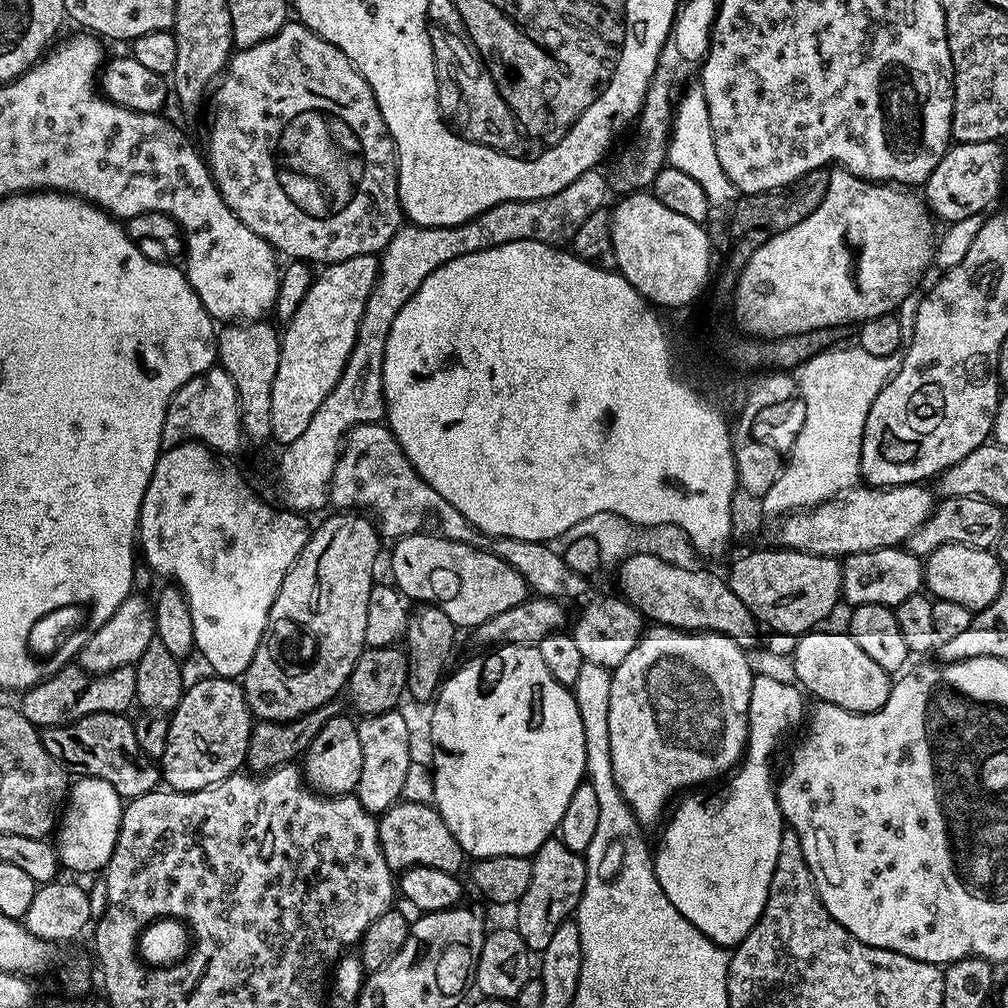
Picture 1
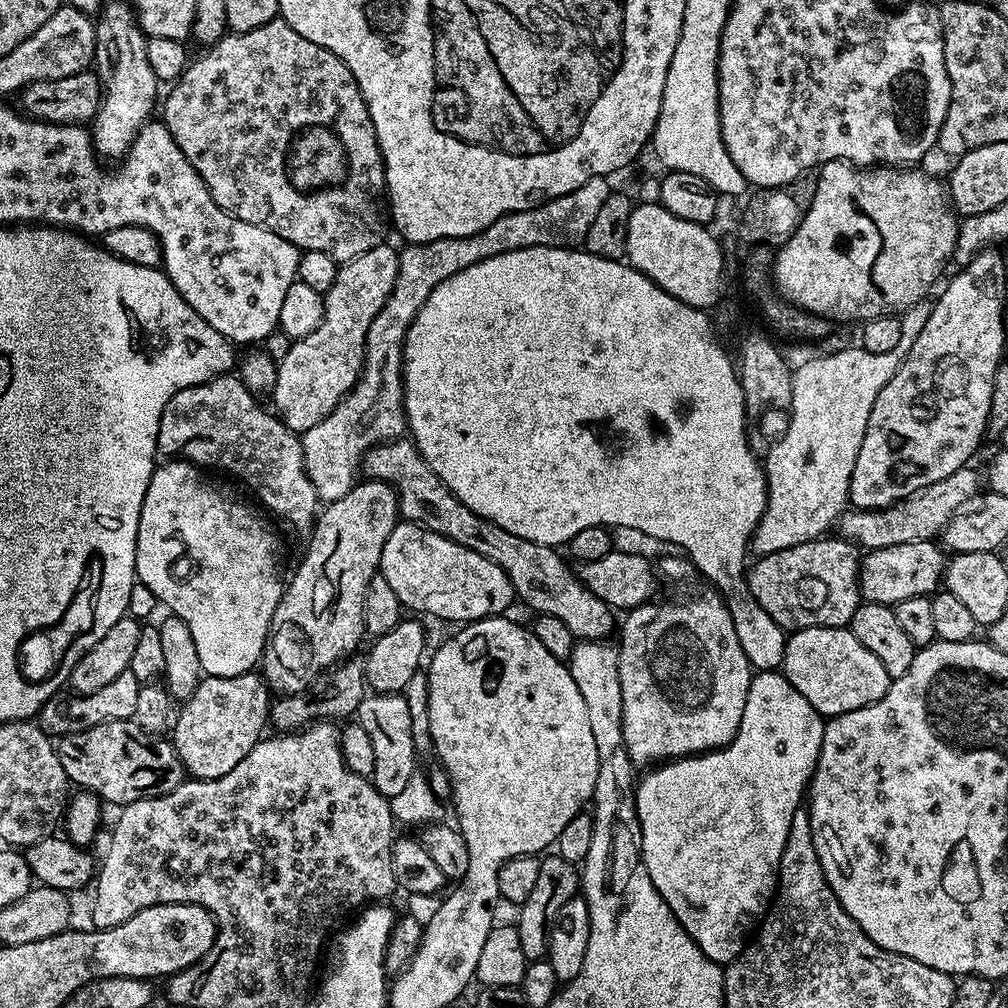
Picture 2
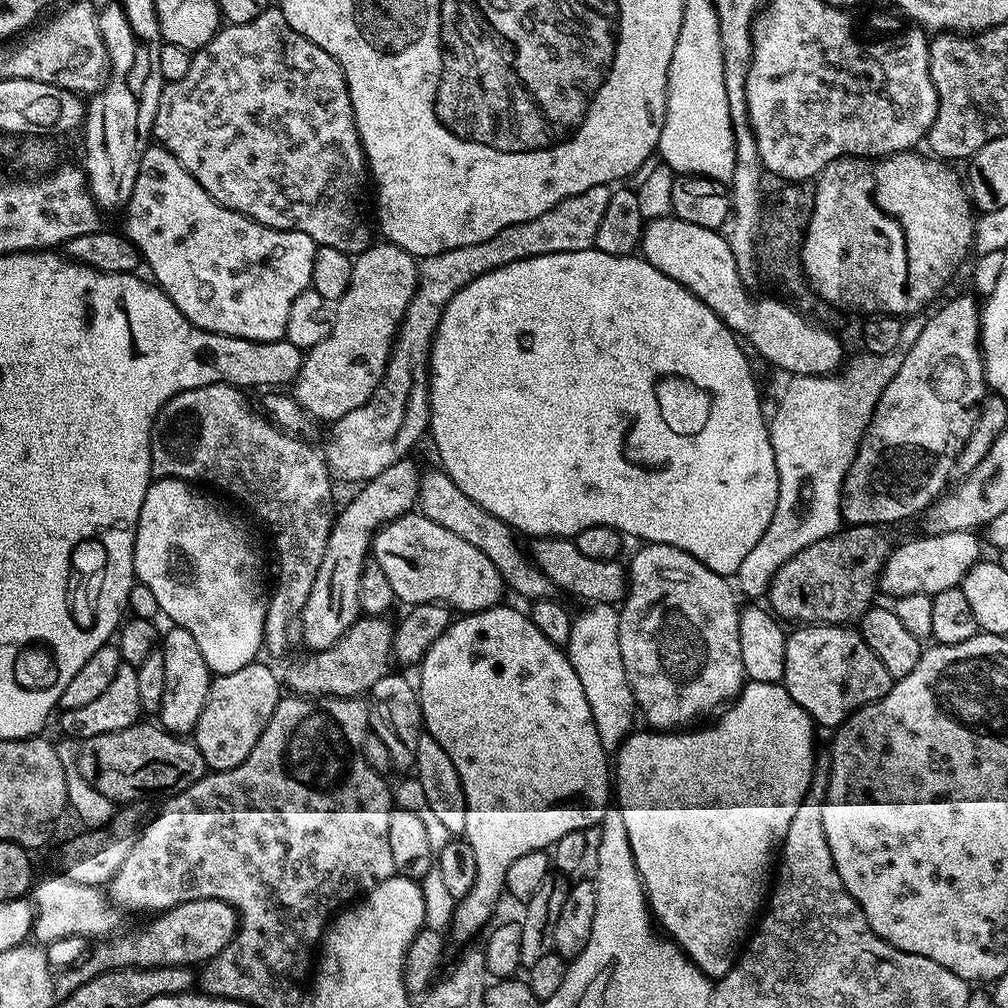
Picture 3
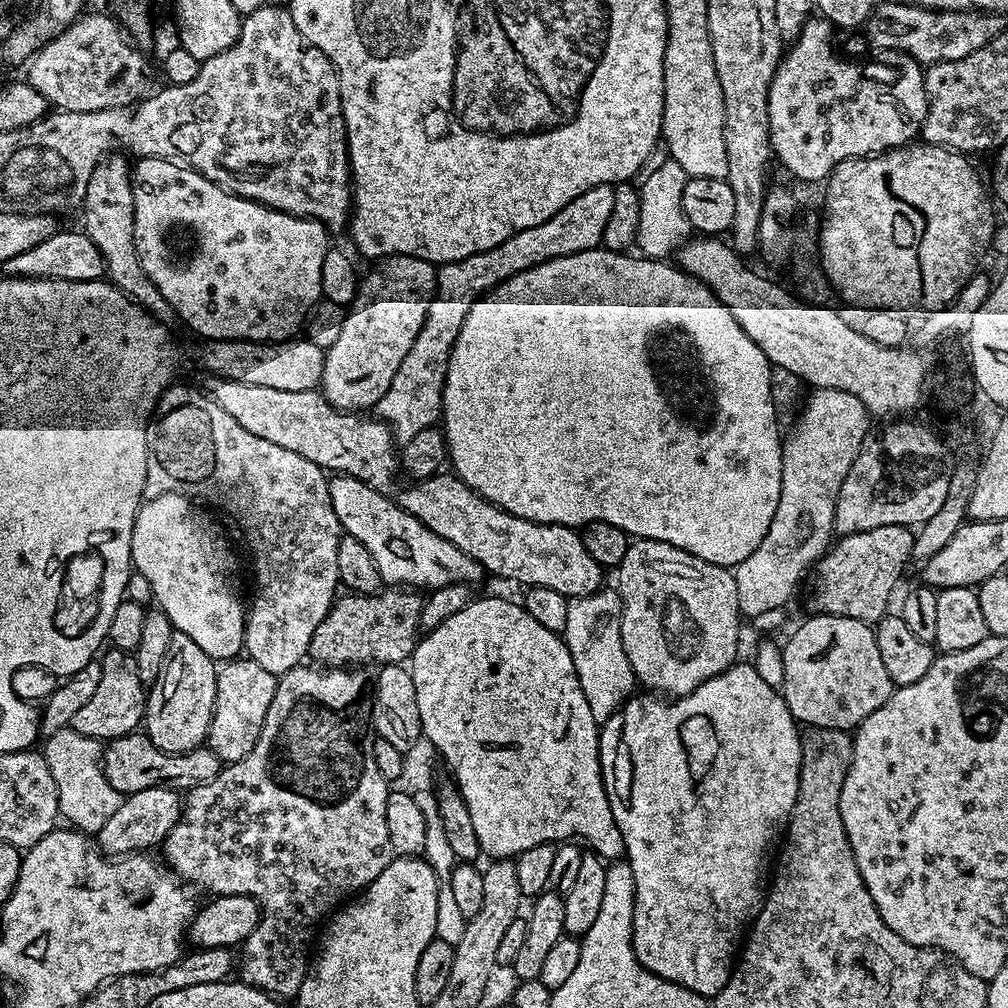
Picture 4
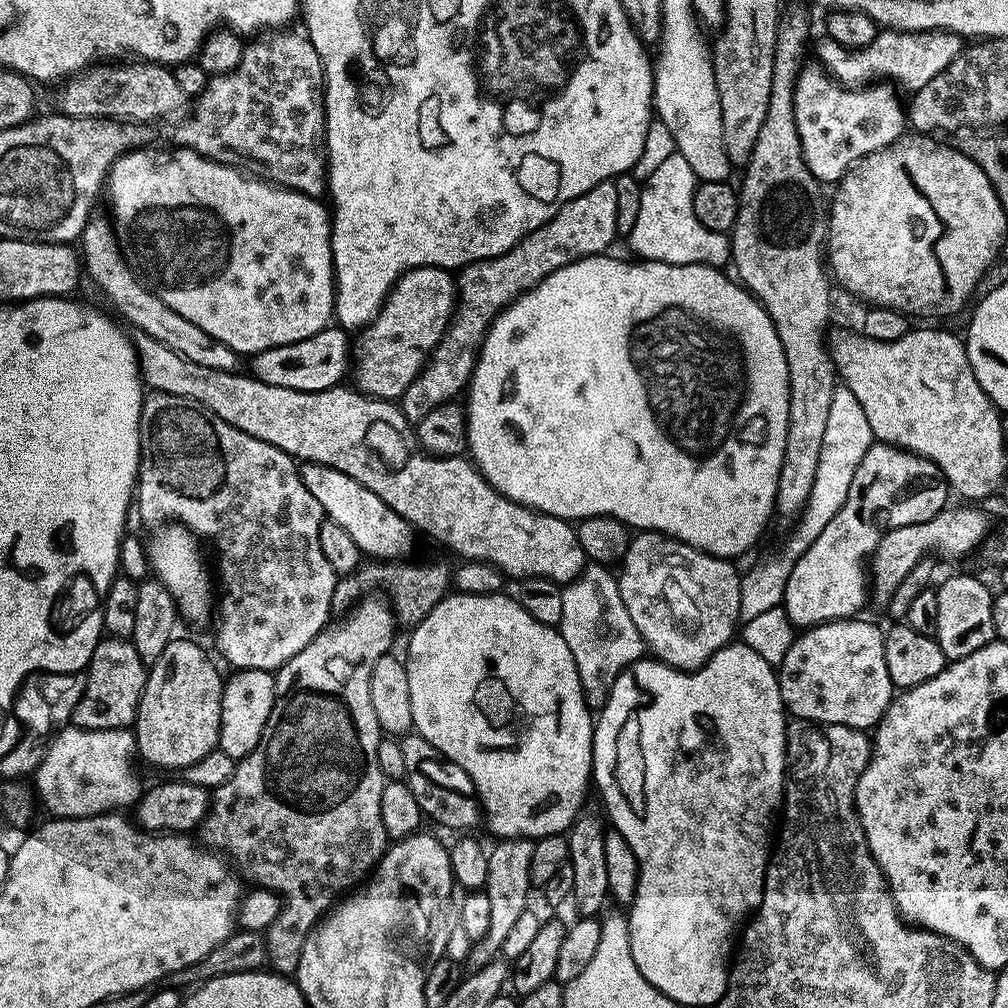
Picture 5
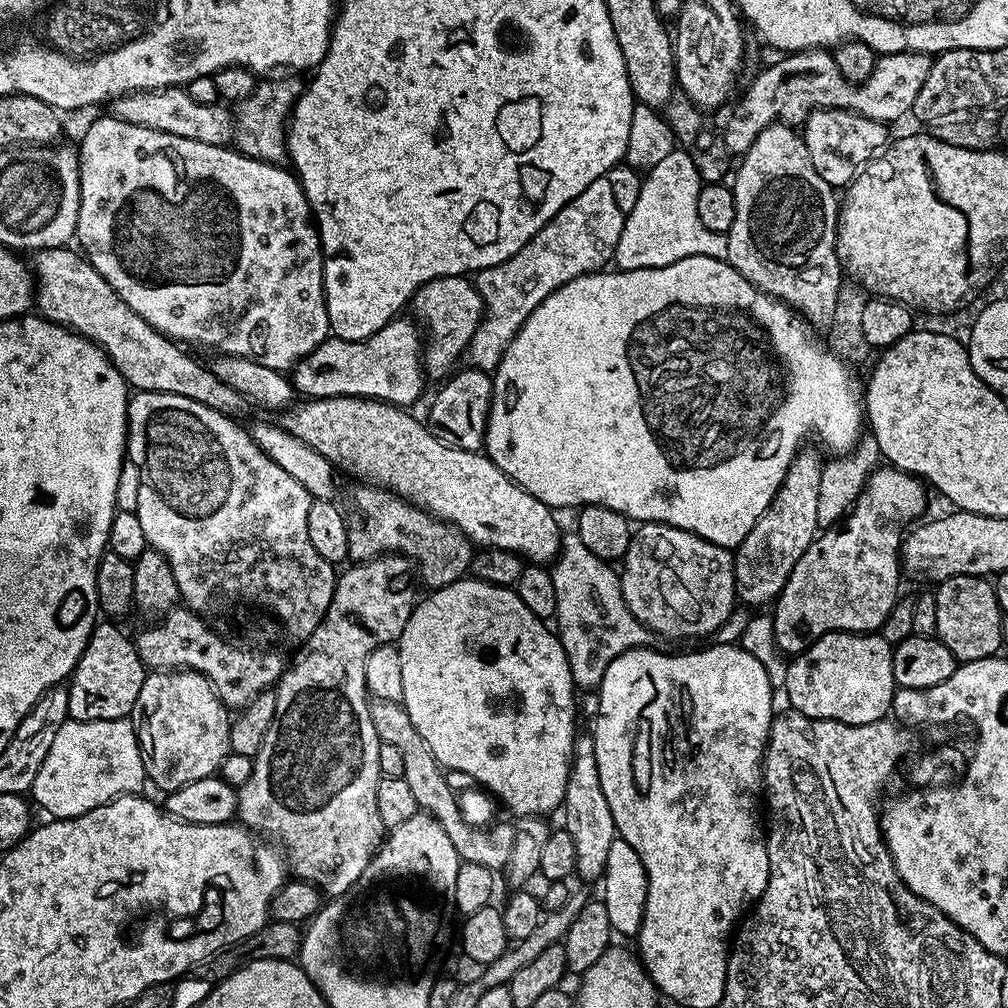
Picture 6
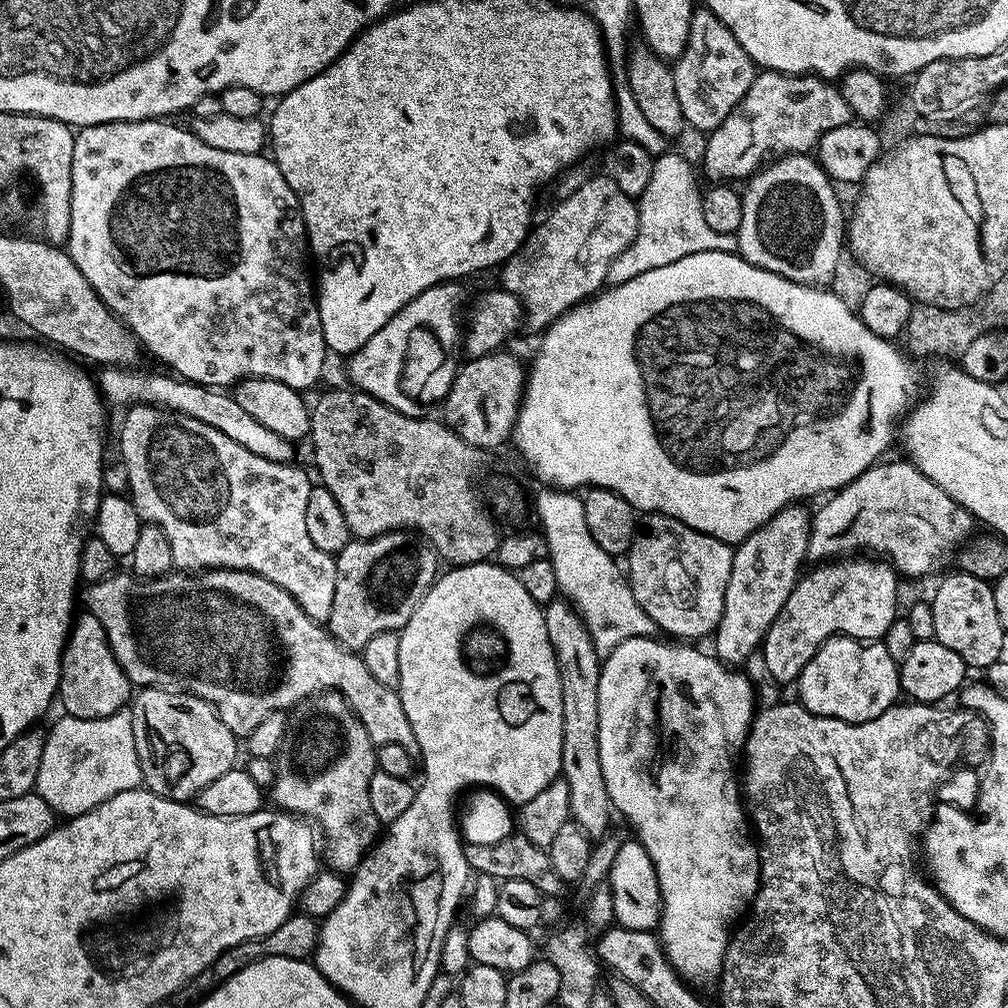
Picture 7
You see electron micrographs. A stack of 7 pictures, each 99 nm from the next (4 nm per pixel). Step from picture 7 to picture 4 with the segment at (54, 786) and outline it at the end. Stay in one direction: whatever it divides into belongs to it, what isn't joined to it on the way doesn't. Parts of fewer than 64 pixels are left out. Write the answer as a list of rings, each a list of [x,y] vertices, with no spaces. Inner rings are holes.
[[[70,726],[56,731],[45,739],[42,751],[58,786],[61,817],[85,834],[98,834],[107,819],[118,810],[123,795],[106,781],[101,743],[89,736],[78,734]]]

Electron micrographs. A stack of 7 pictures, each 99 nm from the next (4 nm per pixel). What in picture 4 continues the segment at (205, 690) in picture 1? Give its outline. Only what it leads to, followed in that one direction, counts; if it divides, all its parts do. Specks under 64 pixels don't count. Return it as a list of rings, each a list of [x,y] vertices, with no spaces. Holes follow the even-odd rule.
[[[233,658],[216,674],[216,697],[206,747],[214,750],[225,765],[238,762],[254,750],[254,742],[262,734],[262,722],[266,722],[266,710],[274,702],[277,676],[270,674],[258,662],[247,658]]]

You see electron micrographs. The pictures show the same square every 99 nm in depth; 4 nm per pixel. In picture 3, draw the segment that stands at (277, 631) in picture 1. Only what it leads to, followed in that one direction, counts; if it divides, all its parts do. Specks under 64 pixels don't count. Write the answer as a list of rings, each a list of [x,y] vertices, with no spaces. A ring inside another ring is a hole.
[[[412,458],[399,460],[394,466],[382,470],[382,474],[359,485],[355,489],[356,497],[341,512],[339,509],[335,513],[326,554],[322,554],[322,566],[318,566],[318,578],[314,578],[310,598],[306,598],[306,606],[298,621],[299,639],[300,636],[304,639],[308,650],[321,652],[334,646],[334,642],[338,642],[361,615],[358,582],[369,559],[373,539],[389,520],[409,515],[417,507],[421,471],[421,465],[416,465]]]

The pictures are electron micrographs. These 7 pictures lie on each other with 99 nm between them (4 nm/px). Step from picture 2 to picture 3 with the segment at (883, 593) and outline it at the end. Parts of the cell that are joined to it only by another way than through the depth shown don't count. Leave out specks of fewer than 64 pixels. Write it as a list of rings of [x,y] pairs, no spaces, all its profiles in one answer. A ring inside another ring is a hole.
[[[975,531],[970,532],[947,532],[946,534],[920,534],[917,540],[908,540],[891,549],[888,553],[888,560],[880,570],[879,591],[884,592],[889,598],[905,596],[906,594],[926,594],[934,597],[942,590],[950,590],[957,587],[964,581],[964,576],[970,569],[982,559],[980,552],[980,540]]]

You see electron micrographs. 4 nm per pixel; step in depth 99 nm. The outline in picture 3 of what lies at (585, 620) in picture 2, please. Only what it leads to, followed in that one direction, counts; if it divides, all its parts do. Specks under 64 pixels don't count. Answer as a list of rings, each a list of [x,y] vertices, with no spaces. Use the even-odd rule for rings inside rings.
[[[439,467],[421,471],[420,473],[420,499],[418,501],[419,515],[430,518],[430,522],[438,522],[438,526],[446,526],[450,534],[458,534],[458,538],[463,538],[465,542],[470,542],[474,550],[482,550],[490,562],[498,570],[498,574],[504,579],[505,585],[512,588],[520,596],[525,596],[528,602],[534,600],[547,600],[553,595],[554,585],[546,574],[540,572],[537,564],[532,562],[532,557],[527,551],[524,552],[516,545],[517,537],[514,529],[506,522],[494,518],[490,510],[482,510],[474,498],[466,498],[458,486]]]

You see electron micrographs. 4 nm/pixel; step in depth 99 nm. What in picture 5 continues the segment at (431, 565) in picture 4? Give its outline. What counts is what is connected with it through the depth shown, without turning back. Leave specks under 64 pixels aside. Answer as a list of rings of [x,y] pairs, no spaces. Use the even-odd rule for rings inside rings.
[[[301,463],[299,469],[302,482],[306,482],[306,490],[318,498],[318,506],[322,506],[325,517],[338,522],[338,526],[342,526],[342,530],[354,538],[365,557],[380,562],[400,562],[411,557],[408,555],[412,552],[412,525],[407,524],[397,512],[390,510],[390,506],[386,506],[386,502],[382,502],[374,490],[366,490],[362,482],[354,482],[350,474],[342,474],[330,466]]]

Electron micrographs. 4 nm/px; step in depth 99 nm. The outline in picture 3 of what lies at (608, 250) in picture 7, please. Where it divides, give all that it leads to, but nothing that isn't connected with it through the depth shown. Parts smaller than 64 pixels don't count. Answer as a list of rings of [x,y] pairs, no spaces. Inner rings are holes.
[[[609,185],[590,186],[590,190],[582,190],[582,194],[566,198],[558,202],[550,210],[538,214],[538,218],[530,218],[518,222],[514,226],[506,226],[506,230],[498,230],[494,238],[486,238],[486,242],[474,242],[474,246],[458,246],[458,250],[446,250],[442,254],[425,256],[419,261],[416,269],[416,293],[408,303],[406,314],[396,331],[396,340],[392,344],[392,352],[388,355],[388,369],[380,379],[380,385],[374,394],[358,410],[350,410],[342,418],[331,425],[332,433],[328,436],[328,445],[322,448],[324,461],[328,463],[328,471],[337,481],[345,480],[351,486],[359,486],[364,481],[382,474],[399,460],[405,459],[408,452],[420,439],[425,439],[428,432],[428,355],[432,352],[432,339],[436,336],[438,322],[444,313],[444,307],[474,278],[486,274],[490,270],[498,270],[510,262],[518,262],[526,258],[534,258],[542,254],[562,254],[563,252],[581,252],[593,247],[596,235],[604,221],[606,210],[614,202],[613,189]]]

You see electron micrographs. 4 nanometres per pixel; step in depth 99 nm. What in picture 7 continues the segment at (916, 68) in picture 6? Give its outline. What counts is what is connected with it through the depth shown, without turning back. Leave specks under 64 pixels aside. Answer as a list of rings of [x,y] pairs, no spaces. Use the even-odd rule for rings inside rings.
[[[757,71],[754,82],[750,82],[750,90],[746,90],[742,102],[738,102],[738,106],[734,106],[734,110],[726,116],[726,122],[707,133],[705,140],[708,141],[704,144],[704,172],[712,182],[747,181],[767,161],[777,156],[811,153],[830,130],[853,123],[853,120],[850,106],[846,106],[846,98],[842,98],[835,83],[821,80],[815,74],[791,76],[785,72]]]

